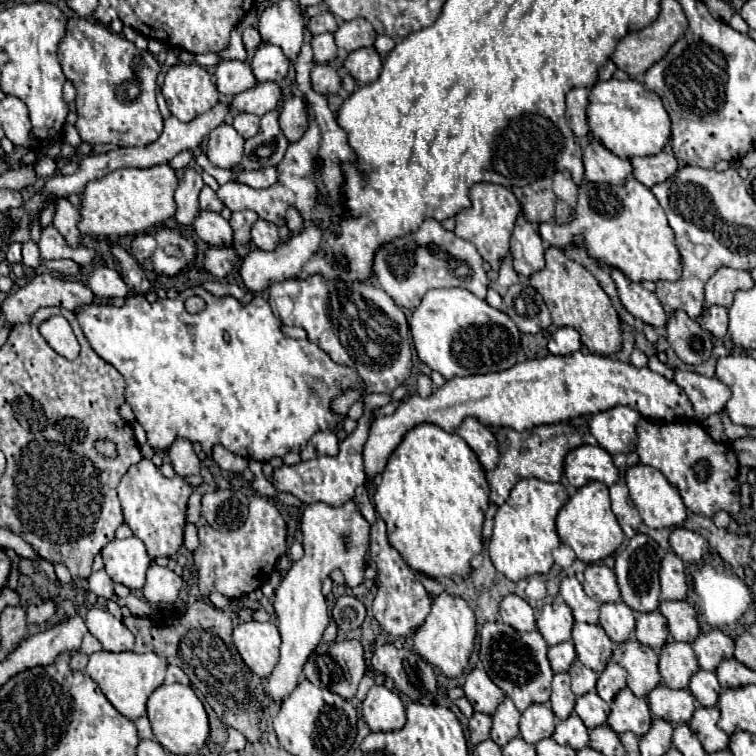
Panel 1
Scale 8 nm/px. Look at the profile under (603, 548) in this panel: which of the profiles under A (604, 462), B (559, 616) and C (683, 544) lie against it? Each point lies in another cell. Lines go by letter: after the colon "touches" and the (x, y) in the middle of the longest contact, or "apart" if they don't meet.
A: touches (593, 481)
B: apart
C: apart

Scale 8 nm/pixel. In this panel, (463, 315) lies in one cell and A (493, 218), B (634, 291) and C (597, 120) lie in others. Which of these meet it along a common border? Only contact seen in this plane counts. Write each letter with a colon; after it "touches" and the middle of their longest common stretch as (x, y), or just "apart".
A: apart
B: apart
C: apart

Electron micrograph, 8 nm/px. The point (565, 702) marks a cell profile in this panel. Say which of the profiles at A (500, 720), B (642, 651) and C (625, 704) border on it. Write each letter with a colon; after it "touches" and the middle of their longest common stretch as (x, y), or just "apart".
A: apart
B: apart
C: apart

